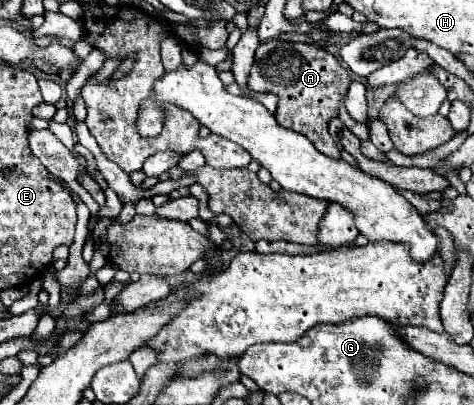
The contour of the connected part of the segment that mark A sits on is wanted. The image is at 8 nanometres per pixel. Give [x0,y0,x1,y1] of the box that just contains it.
[248,38,350,160]

